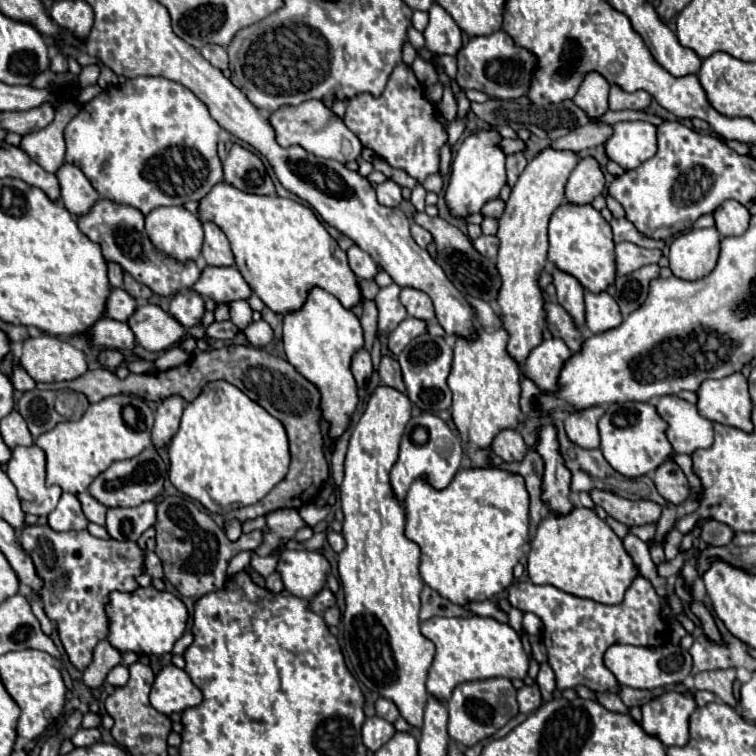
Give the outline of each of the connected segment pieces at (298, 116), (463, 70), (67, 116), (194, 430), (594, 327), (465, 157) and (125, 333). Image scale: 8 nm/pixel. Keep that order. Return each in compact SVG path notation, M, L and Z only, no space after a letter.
M310 99L296 107L282 107L270 115L270 123L272 123L272 127L276 131L276 139L282 147L302 145L306 151L314 153L316 157L334 159L340 163L356 161L362 155L360 139L328 107L324 107L322 101Z
M496 31L492 35L472 37L466 47L458 51L458 75L456 81L462 89L484 91L492 99L516 99L526 95L536 57L522 47L516 47L508 33Z
M64 101L64 105L56 109L56 119L52 121L52 125L22 137L20 149L26 151L28 157L48 173L56 173L66 163L66 143L62 131L68 125L68 121L76 115L76 111L80 111L80 105L76 105L76 101Z
M228 381L208 383L202 389L202 393L184 407L180 429L168 445L168 455L170 455L168 477L172 485L180 493L192 497L194 501L200 501L204 509L212 513L258 503L264 495L272 491L272 487L276 487L284 479L290 465L288 437L284 425Z
M586 291L584 301L586 301L586 327L594 335L600 335L600 331L610 331L612 327L618 327L622 323L620 309L616 307L616 301L608 293L594 295Z
M480 131L464 139L460 145L456 157L452 159L452 171L450 171L450 181L446 187L446 207L452 217L466 219L472 213L480 213L484 203L492 201L498 197L500 189L506 185L506 171L504 171L504 161L506 155L496 147L500 141L500 135L496 131Z
M100 319L94 325L92 339L88 341L92 347L104 347L104 349L116 349L116 351L132 351L136 347L136 339L132 335L132 329L126 323L114 321L114 319Z

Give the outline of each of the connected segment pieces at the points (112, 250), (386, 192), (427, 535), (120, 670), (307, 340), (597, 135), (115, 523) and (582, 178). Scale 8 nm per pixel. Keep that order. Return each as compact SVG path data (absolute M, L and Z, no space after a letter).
M98 199L98 203L90 209L90 213L78 219L78 227L90 241L96 241L102 245L102 253L104 253L106 261L120 263L124 271L128 271L136 281L148 285L158 295L168 297L182 289L188 289L202 275L202 267L198 267L196 261L180 263L172 257L168 257L166 253L158 251L150 243L150 239L144 231L144 215L134 207L118 205L108 199Z
M386 179L384 183L380 183L376 187L376 195L378 195L378 203L386 207L398 207L402 201L402 189L392 179Z
M460 469L454 481L444 489L436 491L428 487L426 479L418 479L408 489L404 499L406 511L406 537L414 541L420 551L420 575L428 587L438 595L444 595L450 603L468 605L474 601L494 599L512 583L512 569L522 555L522 543L528 539L528 493L524 479L502 469Z
M116 665L108 677L106 677L106 683L110 683L112 687L124 687L130 679L130 673L128 673L128 667L126 665Z
M312 289L300 311L284 315L286 359L320 391L320 413L328 423L330 453L336 451L336 443L348 431L358 407L358 387L350 371L350 363L352 355L360 349L364 349L364 331L358 317L344 309L342 303L324 289Z
M588 123L580 131L568 133L566 137L560 137L560 139L552 141L550 147L558 149L558 151L574 151L574 153L578 153L582 149L602 145L610 137L610 133L612 133L612 127L608 123Z
M148 501L132 509L116 507L106 513L106 531L116 541L138 541L156 521L156 503Z
M592 157L582 159L568 177L566 203L588 205L604 189L604 175Z

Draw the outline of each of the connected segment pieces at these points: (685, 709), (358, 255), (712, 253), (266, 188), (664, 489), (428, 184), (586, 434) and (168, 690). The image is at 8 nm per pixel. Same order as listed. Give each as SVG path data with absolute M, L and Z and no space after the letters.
M668 691L642 705L642 729L660 739L664 747L684 747L688 743L688 717L694 709L692 695Z
M352 245L348 249L348 263L358 279L374 279L374 275L378 273L378 267L372 261L372 257L366 251L362 251L358 245Z
M716 227L692 229L678 235L670 245L670 269L678 279L696 281L706 277L718 261L720 235Z
M234 145L230 149L228 159L224 161L224 181L246 193L276 195L274 183L260 157L242 145Z
M668 459L666 463L662 463L656 469L654 483L656 483L658 493L668 503L674 503L674 505L682 505L690 497L690 493L692 493L686 475L682 473L682 469L672 459Z
M439 172L434 175L430 175L423 182L423 187L427 192L439 194L443 189L443 177Z
M586 407L570 413L564 421L564 429L570 441L584 449L596 449L600 445L596 423L602 417L602 413L604 413L602 407Z
M176 665L164 667L152 685L150 703L160 713L182 713L190 707L202 703L200 689L190 681L186 671L178 669Z

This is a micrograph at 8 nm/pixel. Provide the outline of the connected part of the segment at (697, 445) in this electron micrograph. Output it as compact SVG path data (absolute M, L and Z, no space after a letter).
M660 397L656 403L658 413L666 419L666 437L674 453L692 455L698 449L708 449L714 441L714 423L698 413L698 409L676 397Z

